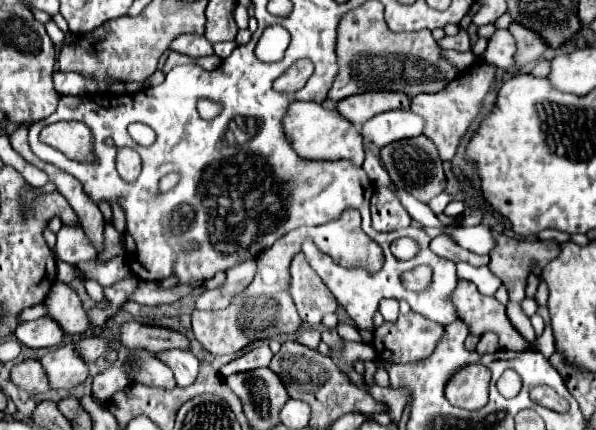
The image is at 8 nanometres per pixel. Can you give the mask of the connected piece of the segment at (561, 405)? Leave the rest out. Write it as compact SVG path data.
M535 388L535 390L531 390L531 400L545 406L545 408L549 408L549 410L553 410L553 412L559 412L559 414L567 412L567 408L569 408L569 404L561 396L557 396L551 388Z

